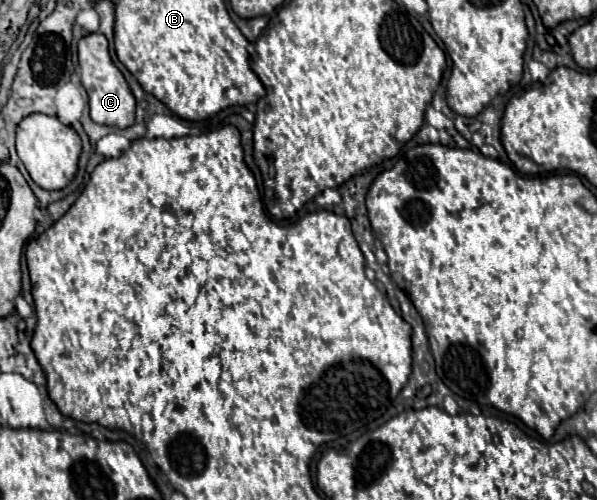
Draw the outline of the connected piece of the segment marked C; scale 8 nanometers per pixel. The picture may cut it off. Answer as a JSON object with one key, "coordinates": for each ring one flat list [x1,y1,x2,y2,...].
{"coordinates":[[88,33,78,41,78,63,82,69,82,85,88,91,90,97,90,117,98,125,108,127,130,127,134,123,134,109,136,101,134,95,124,79,124,75,118,71,118,67,110,59,108,41,102,33]]}

